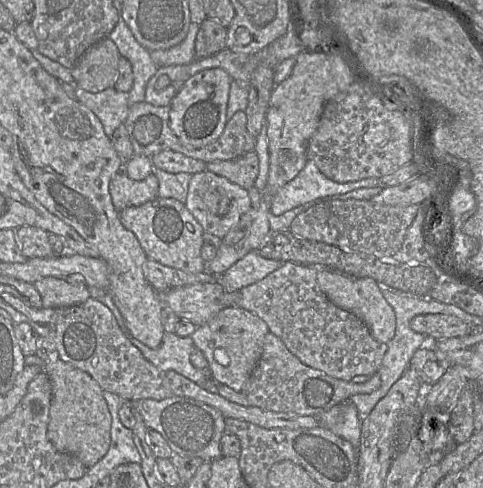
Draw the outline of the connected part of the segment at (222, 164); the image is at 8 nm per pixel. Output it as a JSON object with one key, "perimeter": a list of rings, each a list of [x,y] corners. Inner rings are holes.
{"perimeter":[[[251,151],[237,159],[208,162],[206,170],[248,190],[259,174],[259,159],[255,151]]]}

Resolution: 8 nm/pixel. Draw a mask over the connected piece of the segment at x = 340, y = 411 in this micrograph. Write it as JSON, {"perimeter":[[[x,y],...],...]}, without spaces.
{"perimeter":[[[350,401],[340,403],[333,406],[327,412],[314,416],[314,418],[319,424],[317,427],[329,429],[335,435],[349,441],[356,449],[358,449],[361,435],[361,420],[359,420],[358,417],[358,409],[353,403]]]}

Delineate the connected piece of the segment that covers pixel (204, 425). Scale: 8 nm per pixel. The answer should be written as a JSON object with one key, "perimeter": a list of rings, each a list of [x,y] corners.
{"perimeter":[[[185,397],[141,399],[129,404],[140,413],[148,429],[155,430],[163,436],[174,454],[199,457],[209,462],[222,456],[220,440],[225,432],[226,418],[217,409]]]}

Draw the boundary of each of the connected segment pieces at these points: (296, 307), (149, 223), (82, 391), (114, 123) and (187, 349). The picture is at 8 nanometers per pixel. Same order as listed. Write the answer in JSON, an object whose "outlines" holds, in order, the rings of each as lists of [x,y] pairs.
{"outlines":[[[[284,262],[261,281],[233,293],[224,292],[222,304],[224,308],[239,307],[257,315],[267,324],[270,333],[281,339],[294,356],[311,368],[341,380],[352,380],[360,375],[372,376],[381,365],[387,344],[377,341],[358,317],[328,300],[317,283],[317,271],[312,266]]],[[[158,197],[141,206],[123,209],[119,217],[123,226],[136,236],[148,258],[185,272],[204,273],[201,249],[205,232],[185,204],[173,198]]],[[[61,359],[45,364],[43,371],[48,375],[52,387],[47,437],[56,450],[76,457],[89,469],[105,456],[110,447],[112,417],[103,390],[88,373]]],[[[76,85],[74,87],[76,99],[98,117],[105,134],[111,139],[115,130],[127,119],[128,94],[114,87],[98,93],[88,92]]],[[[106,294],[104,298],[101,298],[100,302],[112,311],[126,337],[157,369],[161,371],[174,371],[200,387],[203,387],[210,379],[211,376],[204,375],[190,361],[194,348],[194,342],[191,337],[180,337],[174,333],[165,332],[161,345],[156,349],[149,348],[131,335],[111,295]]]]}

